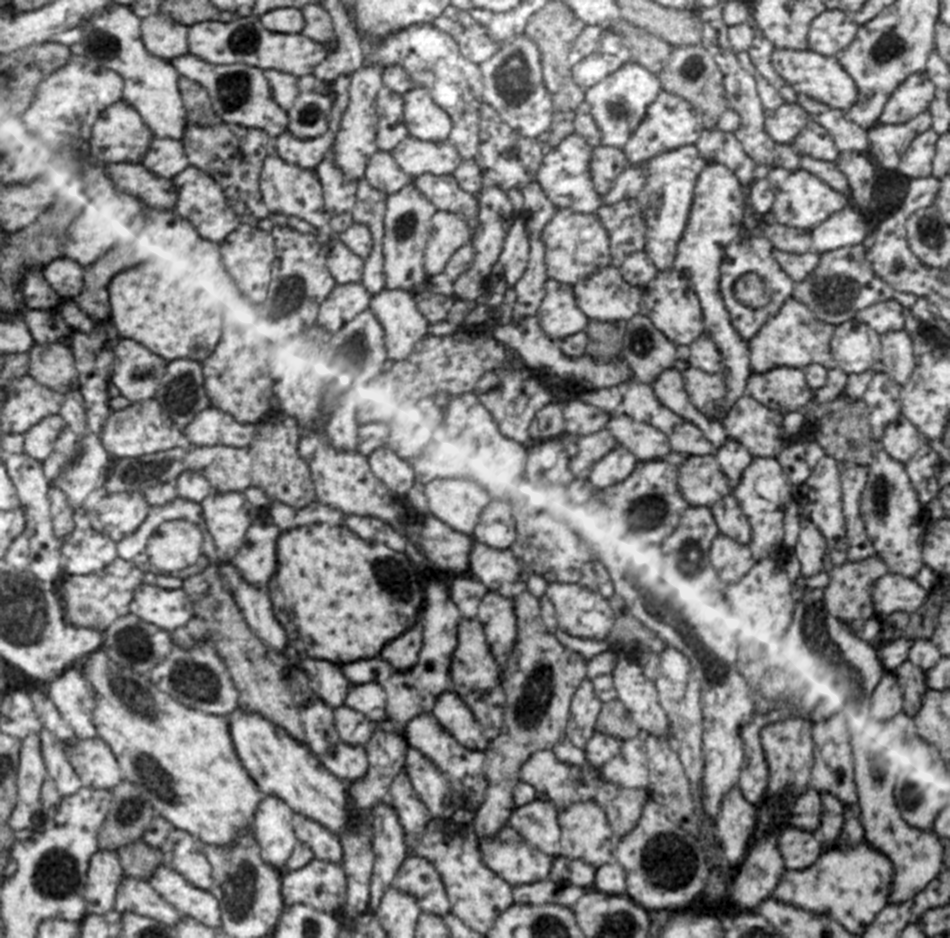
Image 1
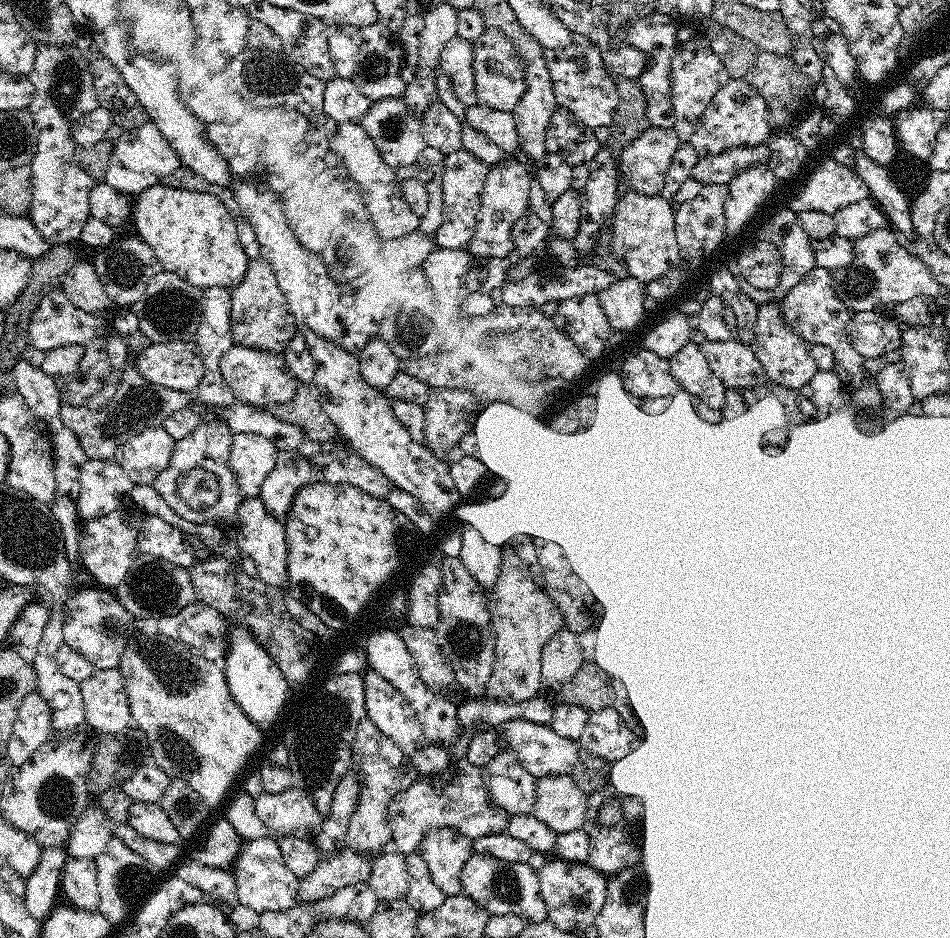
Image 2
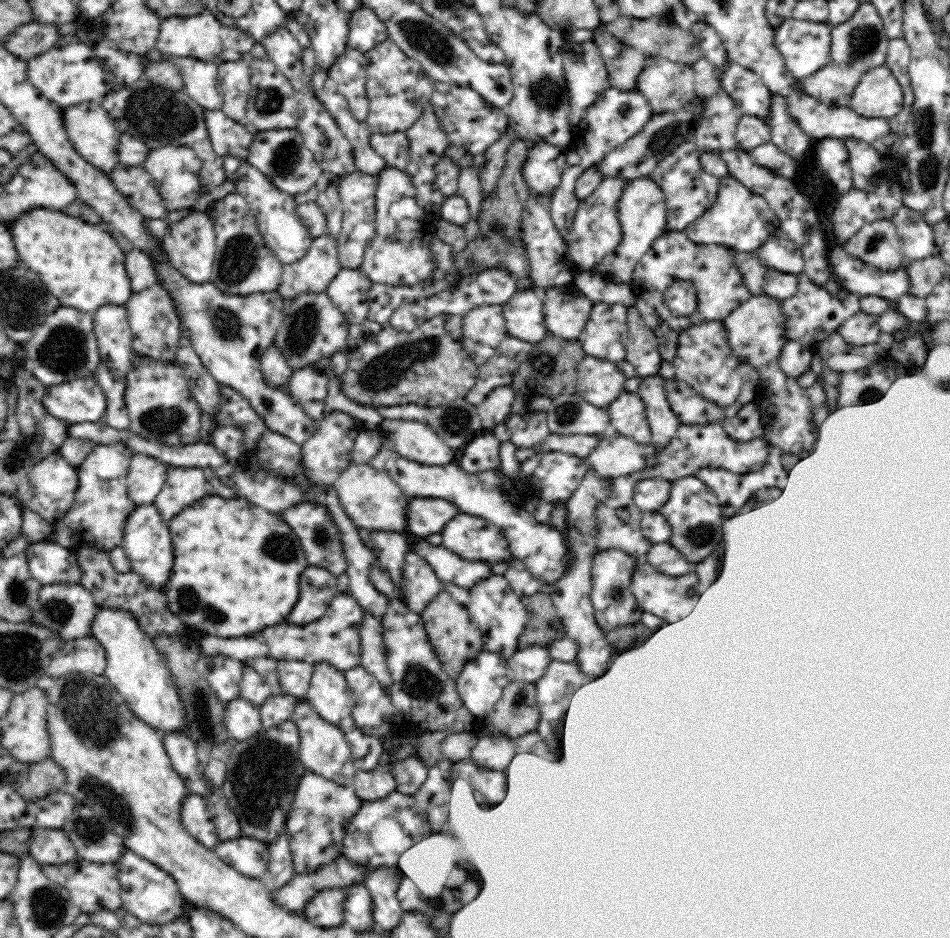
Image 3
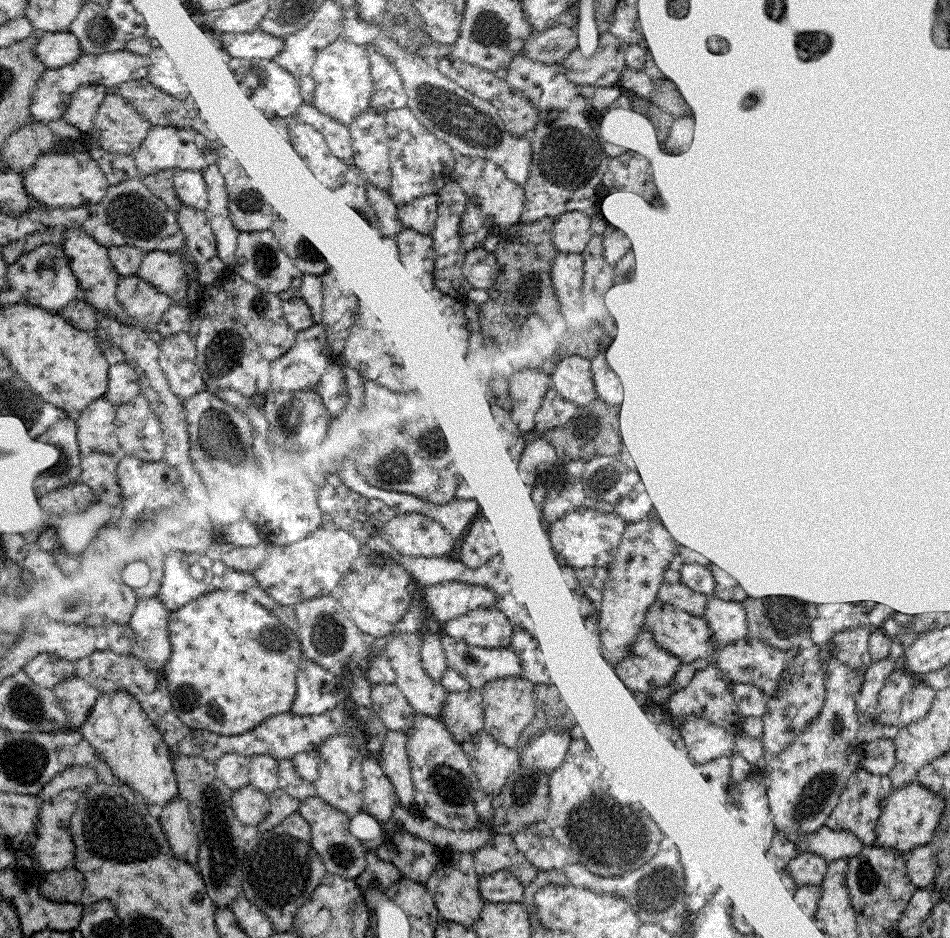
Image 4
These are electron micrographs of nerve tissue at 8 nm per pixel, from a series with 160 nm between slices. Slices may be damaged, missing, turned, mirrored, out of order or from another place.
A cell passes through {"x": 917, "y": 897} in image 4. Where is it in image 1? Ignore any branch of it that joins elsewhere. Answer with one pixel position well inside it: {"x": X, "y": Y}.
{"x": 839, "y": 675}

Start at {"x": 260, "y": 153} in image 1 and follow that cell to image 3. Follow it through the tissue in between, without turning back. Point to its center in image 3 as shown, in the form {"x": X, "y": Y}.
{"x": 159, "y": 118}

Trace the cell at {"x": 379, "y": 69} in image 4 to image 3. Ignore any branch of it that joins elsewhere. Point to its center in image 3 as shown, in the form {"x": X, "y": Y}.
{"x": 367, "y": 31}

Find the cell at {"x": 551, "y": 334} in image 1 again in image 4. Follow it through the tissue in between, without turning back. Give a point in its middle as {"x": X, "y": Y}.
{"x": 573, "y": 378}

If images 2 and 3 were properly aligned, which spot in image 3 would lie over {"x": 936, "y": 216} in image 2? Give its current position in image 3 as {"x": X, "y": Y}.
{"x": 863, "y": 238}

